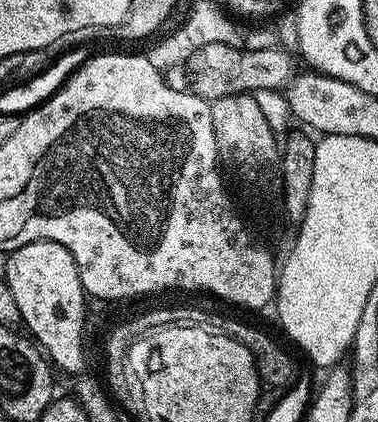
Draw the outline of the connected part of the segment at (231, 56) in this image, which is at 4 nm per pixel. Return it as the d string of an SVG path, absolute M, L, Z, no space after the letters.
M212 44L195 49L188 61L192 90L208 101L219 100L228 95L253 94L258 89L285 89L293 79L295 70L291 56L281 47L247 50L243 47Z

